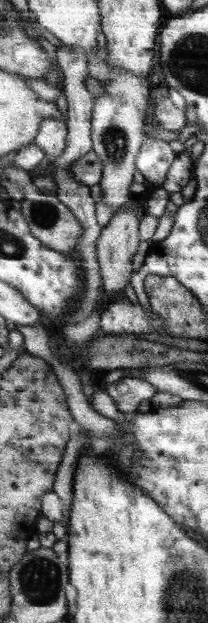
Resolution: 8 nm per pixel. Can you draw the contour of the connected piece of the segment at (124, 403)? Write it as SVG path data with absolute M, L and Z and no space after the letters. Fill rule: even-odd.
M124 377L109 383L106 390L115 399L117 407L127 414L135 414L145 399L151 399L158 389L143 378Z

